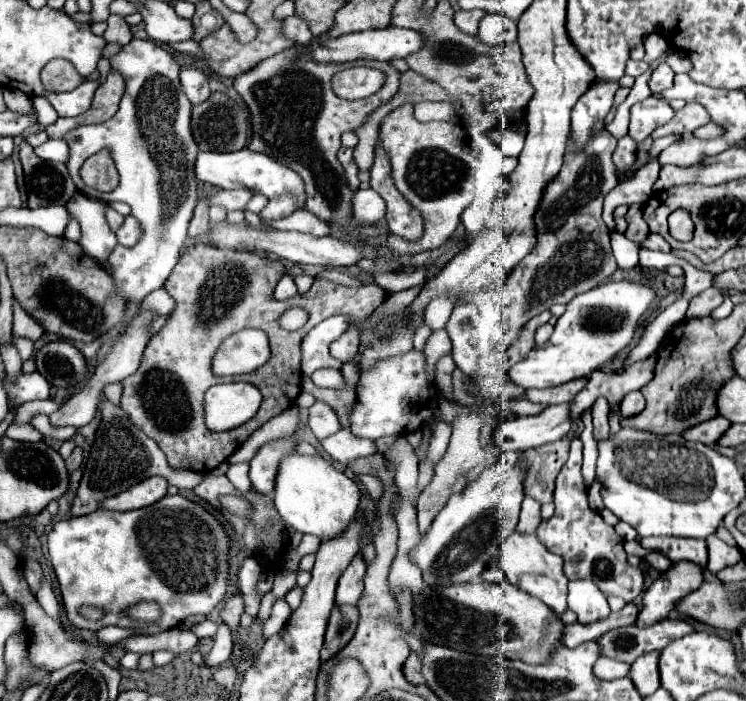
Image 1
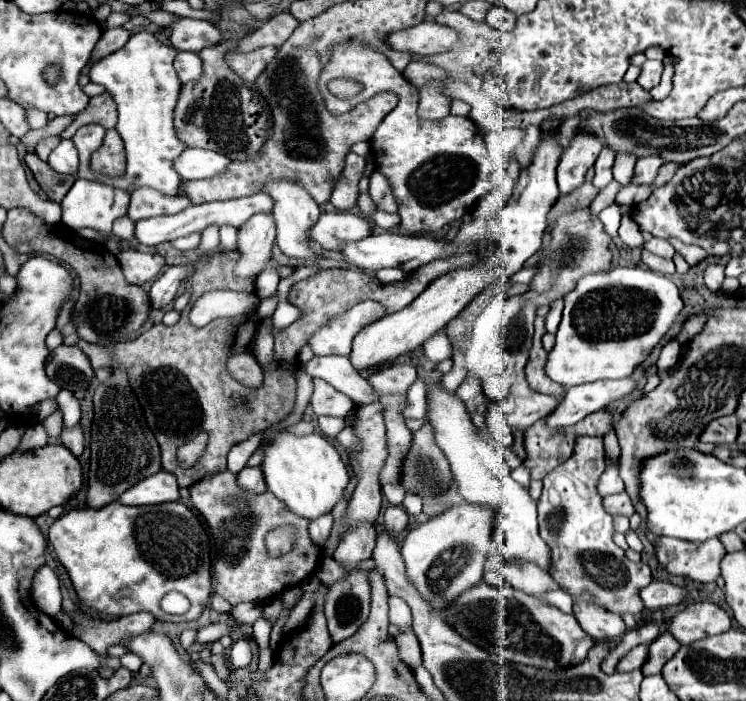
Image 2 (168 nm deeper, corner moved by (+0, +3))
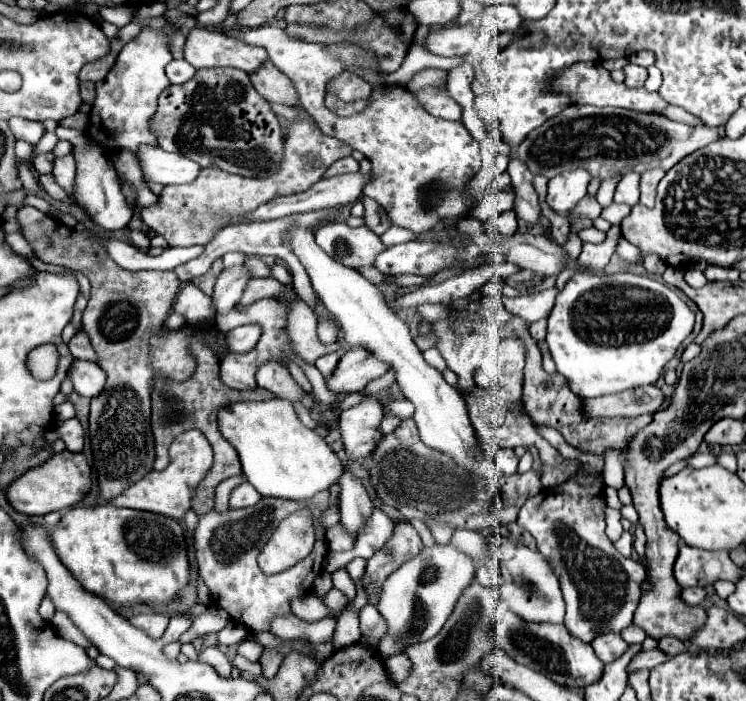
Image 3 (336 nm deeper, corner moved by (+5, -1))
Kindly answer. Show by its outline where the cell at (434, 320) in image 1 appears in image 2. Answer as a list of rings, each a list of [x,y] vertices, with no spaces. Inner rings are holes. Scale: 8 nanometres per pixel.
[[[438,331],[436,335],[432,335],[428,341],[424,341],[424,355],[432,361],[432,363],[440,363],[444,359],[448,359],[452,355],[452,347],[448,343],[446,333]]]

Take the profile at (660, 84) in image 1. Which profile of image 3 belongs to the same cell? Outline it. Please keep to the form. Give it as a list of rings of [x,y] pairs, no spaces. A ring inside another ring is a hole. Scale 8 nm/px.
[[[635,63],[625,65],[625,67],[623,67],[623,73],[625,73],[625,81],[623,81],[623,83],[625,83],[627,87],[631,87],[631,89],[643,87],[643,83],[645,83],[645,79],[647,79],[647,71],[645,71],[643,67],[635,65]]]

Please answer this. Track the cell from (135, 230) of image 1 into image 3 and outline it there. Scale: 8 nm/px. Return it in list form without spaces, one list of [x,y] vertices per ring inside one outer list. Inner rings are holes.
[[[345,173],[339,177],[331,177],[331,179],[321,179],[319,183],[315,183],[311,189],[307,189],[305,193],[297,193],[297,195],[287,195],[287,197],[275,197],[273,201],[261,205],[257,211],[253,211],[251,215],[245,217],[247,223],[251,221],[267,221],[267,219],[277,219],[277,217],[285,217],[285,215],[293,215],[293,213],[305,213],[305,211],[317,211],[317,209],[325,209],[325,207],[335,207],[335,205],[349,205],[355,203],[361,193],[363,187],[371,181],[371,173]]]

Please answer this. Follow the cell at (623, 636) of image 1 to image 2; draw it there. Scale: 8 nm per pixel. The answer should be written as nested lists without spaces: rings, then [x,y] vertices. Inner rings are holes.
[[[692,603],[664,623],[662,633],[670,633],[680,645],[690,645],[706,635],[724,633],[730,629],[730,617],[714,603]]]

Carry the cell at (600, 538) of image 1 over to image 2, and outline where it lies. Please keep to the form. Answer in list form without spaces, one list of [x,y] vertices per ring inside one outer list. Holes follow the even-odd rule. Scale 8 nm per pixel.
[[[588,435],[576,437],[572,457],[544,477],[544,489],[542,489],[542,495],[538,501],[540,535],[552,549],[552,573],[550,575],[564,589],[568,589],[570,595],[590,591],[602,607],[606,607],[614,613],[640,615],[640,611],[644,607],[638,597],[638,589],[646,587],[652,581],[652,573],[646,563],[628,561],[624,551],[612,539],[616,533],[614,519],[602,509],[602,497],[596,493],[596,483],[604,471],[604,445],[602,443],[604,443],[604,437],[588,437]]]

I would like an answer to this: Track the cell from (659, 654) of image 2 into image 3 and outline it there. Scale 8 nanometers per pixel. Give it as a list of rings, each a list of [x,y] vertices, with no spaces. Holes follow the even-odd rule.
[[[661,637],[661,639],[659,639],[659,649],[665,651],[667,655],[671,655],[671,657],[687,651],[687,647],[683,645],[683,641],[679,641],[679,639],[675,639],[675,637]]]

